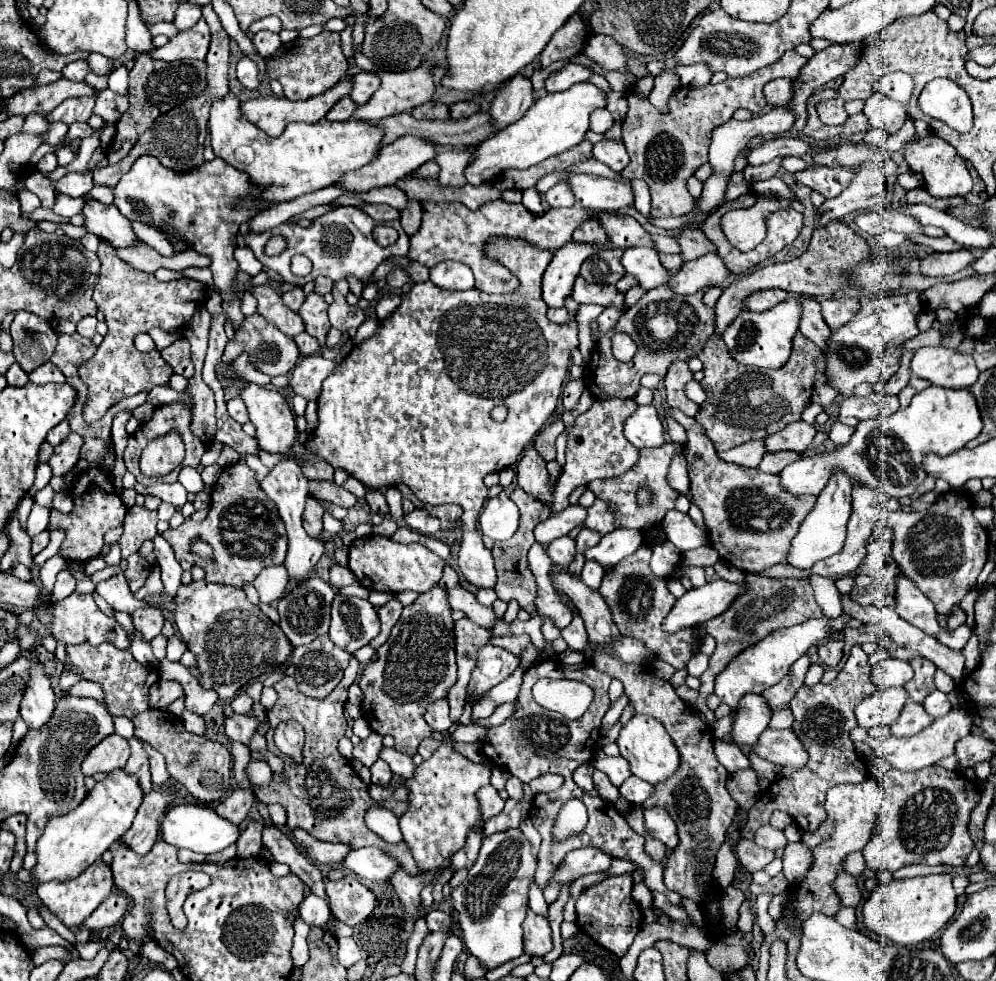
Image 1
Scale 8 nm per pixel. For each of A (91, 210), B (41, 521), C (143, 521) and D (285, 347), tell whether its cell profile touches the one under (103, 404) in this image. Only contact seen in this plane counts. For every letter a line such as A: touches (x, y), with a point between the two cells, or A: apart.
A: touches (108, 242)
B: apart
C: apart
D: apart

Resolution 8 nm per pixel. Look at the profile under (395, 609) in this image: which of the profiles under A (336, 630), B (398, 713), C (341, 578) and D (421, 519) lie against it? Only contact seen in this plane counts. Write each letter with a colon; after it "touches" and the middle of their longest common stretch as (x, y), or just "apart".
A: touches (380, 626)
B: touches (391, 629)
C: apart
D: apart

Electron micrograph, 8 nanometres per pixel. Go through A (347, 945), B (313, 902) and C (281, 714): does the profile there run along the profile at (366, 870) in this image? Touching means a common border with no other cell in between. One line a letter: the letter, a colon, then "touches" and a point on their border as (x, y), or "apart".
A: apart
B: apart
C: touches (380, 849)

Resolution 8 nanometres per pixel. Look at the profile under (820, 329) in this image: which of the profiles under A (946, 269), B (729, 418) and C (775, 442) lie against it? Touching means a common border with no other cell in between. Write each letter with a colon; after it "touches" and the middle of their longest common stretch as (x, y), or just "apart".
A: apart
B: touches (811, 340)
C: apart

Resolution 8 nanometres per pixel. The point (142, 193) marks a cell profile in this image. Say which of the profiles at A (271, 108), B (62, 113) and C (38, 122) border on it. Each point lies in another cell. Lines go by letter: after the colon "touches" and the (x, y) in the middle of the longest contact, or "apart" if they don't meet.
A: apart
B: apart
C: apart

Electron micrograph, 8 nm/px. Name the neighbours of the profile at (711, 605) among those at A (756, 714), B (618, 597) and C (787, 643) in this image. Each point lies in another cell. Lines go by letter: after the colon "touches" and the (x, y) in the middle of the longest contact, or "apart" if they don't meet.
A: apart
B: touches (666, 616)
C: apart

